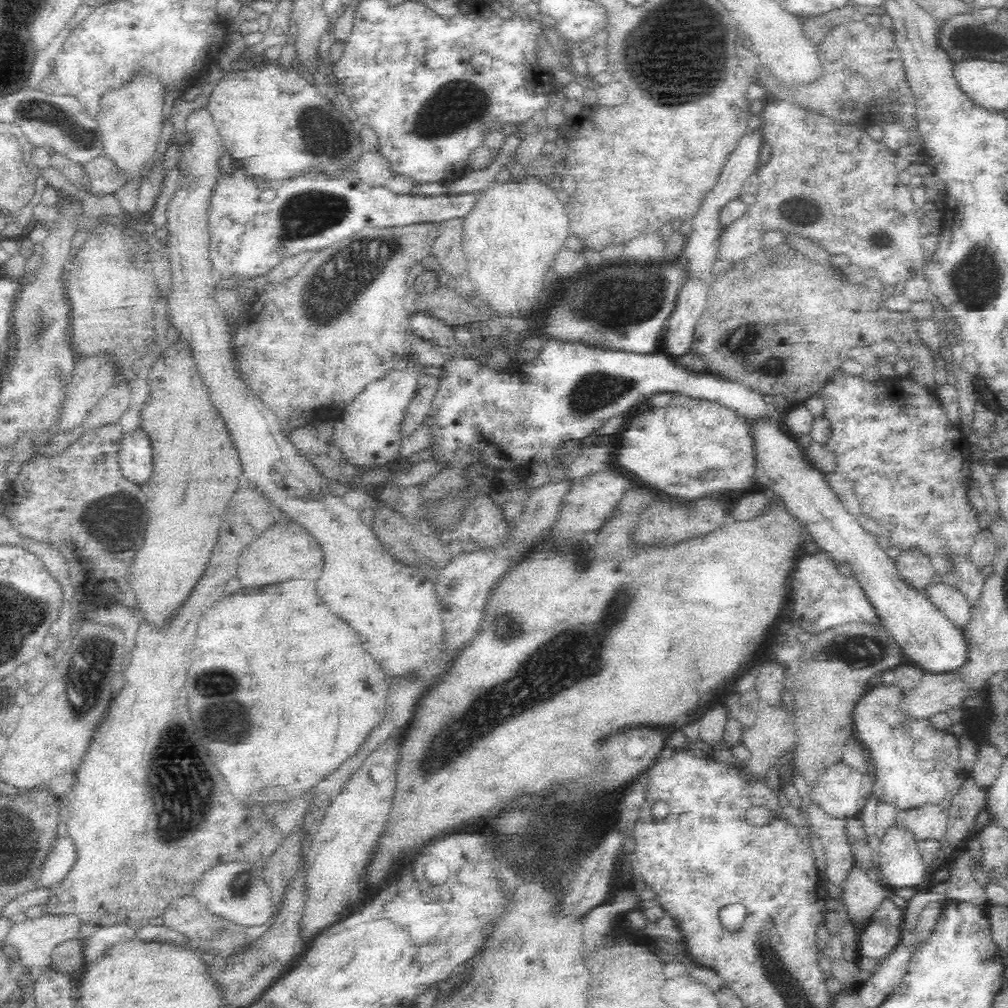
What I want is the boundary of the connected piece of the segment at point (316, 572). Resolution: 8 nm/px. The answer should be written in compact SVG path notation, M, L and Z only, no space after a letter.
M290 520L276 522L270 528L266 528L252 544L244 548L242 556L238 558L238 578L242 586L248 586L248 588L256 588L262 584L276 584L298 576L306 580L318 580L324 570L322 556L324 554L320 543L296 522L290 522Z

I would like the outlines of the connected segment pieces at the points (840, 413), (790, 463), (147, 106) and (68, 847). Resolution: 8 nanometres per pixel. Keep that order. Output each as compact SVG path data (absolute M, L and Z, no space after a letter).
M840 374L836 382L824 384L824 390L820 388L820 398L823 399L824 412L823 417L828 422L830 432L826 436L826 447L834 454L836 461L835 472L839 472L849 483L853 491L853 498L858 501L860 514L869 517L875 524L879 534L886 536L890 541L891 548L897 552L908 550L920 551L926 558L930 559L930 564L934 567L936 580L954 585L964 596L972 603L980 596L982 592L983 575L979 572L979 567L971 559L972 544L976 535L985 525L983 517L972 507L971 502L966 497L966 491L969 489L968 483L971 479L970 467L974 461L973 449L966 437L965 429L960 429L957 425L952 424L948 417L946 409L937 397L934 390L919 383L919 380L912 375L902 374L894 377L879 378L877 381L866 382L860 376L850 376L850 374Z
M760 412L758 416L744 416L748 435L754 450L754 476L756 482L762 484L768 491L777 492L794 516L797 516L809 529L813 540L833 562L845 564L852 576L861 584L866 596L877 609L877 613L887 628L888 635L898 643L905 661L915 665L930 674L946 674L962 676L968 662L969 644L964 629L955 625L927 596L912 587L906 586L897 573L895 558L887 550L881 549L875 539L875 533L865 530L859 522L842 506L832 488L823 478L824 473L816 469L805 459L803 450L785 427L784 421L768 412Z
M142 68L136 70L124 86L106 92L106 96L99 99L100 114L96 120L98 124L102 124L100 132L104 152L112 156L126 173L132 174L132 178L138 176L142 169L149 167L161 132L167 127L167 122L162 122L166 88L166 83L160 82L157 74Z
M69 834L58 836L46 862L42 865L40 890L46 886L52 891L73 869L76 859L77 846L74 839Z

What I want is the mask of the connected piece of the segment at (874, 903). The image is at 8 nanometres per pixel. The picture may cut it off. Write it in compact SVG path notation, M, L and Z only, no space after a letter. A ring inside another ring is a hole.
M856 865L851 868L846 880L842 882L843 903L848 910L848 918L856 932L856 954L860 955L858 944L864 929L873 920L872 914L879 908L884 898L890 891L873 876L872 871L867 871Z

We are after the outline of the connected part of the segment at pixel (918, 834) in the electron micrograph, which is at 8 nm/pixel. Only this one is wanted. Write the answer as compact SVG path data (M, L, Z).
M930 805L897 810L890 827L910 833L918 840L938 840L946 830L947 811Z

